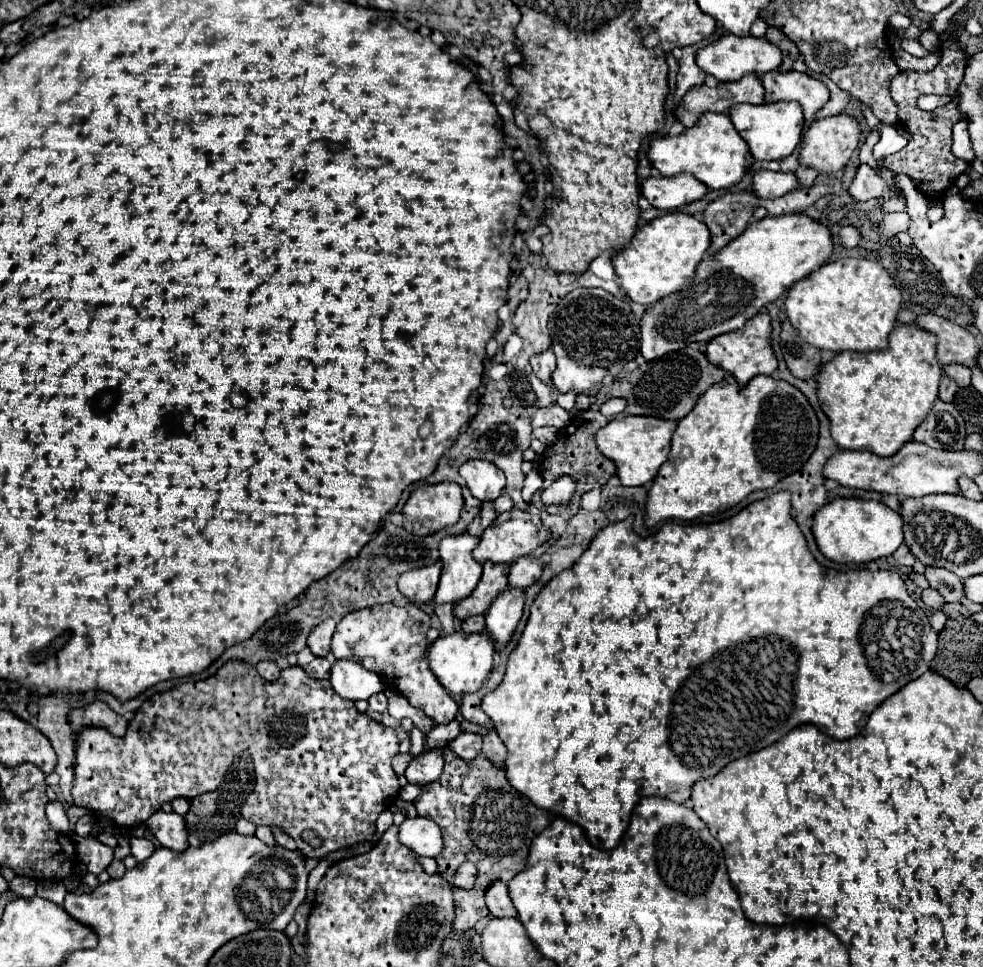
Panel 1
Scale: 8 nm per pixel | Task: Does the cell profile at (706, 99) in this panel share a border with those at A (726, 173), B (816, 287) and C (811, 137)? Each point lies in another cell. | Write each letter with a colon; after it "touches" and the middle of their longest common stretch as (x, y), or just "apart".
A: touches (704, 113)
B: apart
C: apart

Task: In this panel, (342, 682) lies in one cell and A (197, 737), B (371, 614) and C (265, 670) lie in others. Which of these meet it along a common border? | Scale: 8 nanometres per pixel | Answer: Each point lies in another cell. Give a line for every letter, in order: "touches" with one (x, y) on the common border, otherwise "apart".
A: touches (338, 693)
B: touches (365, 666)
C: apart

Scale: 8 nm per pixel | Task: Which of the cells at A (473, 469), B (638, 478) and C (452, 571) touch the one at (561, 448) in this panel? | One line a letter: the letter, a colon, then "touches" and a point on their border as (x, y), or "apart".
A: apart
B: touches (602, 453)
C: apart

